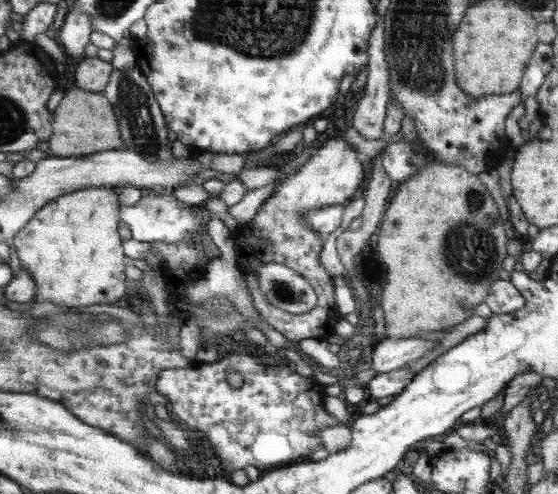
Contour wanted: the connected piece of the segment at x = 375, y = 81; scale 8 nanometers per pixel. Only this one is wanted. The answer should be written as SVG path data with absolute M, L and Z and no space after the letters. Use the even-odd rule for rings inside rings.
M380 16L375 30L371 31L371 39L368 45L368 79L366 79L367 83L363 95L359 97L358 107L352 121L352 126L366 139L380 139L380 137L383 137L388 102L391 100L390 71L388 71L387 53L384 51L384 47L385 16Z

